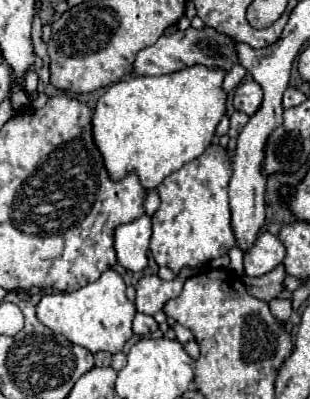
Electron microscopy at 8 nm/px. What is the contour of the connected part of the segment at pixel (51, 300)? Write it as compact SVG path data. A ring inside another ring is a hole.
M113 269L105 271L97 281L87 283L75 293L49 293L37 305L37 319L61 333L71 343L89 349L91 353L107 351L121 353L125 341L133 335L131 321L135 317L135 305L125 297L125 281Z

